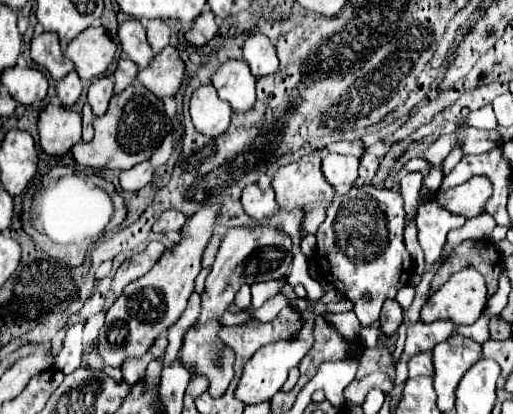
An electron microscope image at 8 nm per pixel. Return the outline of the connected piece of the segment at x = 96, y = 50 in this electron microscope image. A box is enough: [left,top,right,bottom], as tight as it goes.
[64,25,116,81]

